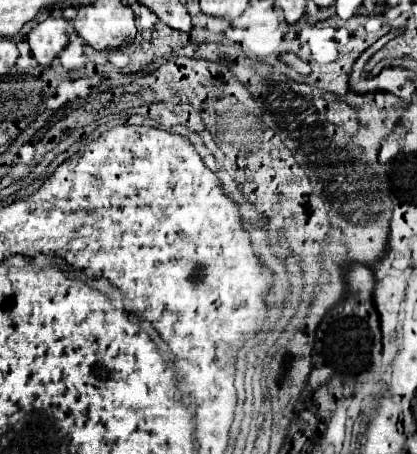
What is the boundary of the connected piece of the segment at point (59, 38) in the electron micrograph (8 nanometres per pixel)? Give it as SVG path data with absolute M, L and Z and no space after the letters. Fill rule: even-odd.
M49 16L47 20L39 22L27 34L31 54L41 66L49 66L53 58L59 56L63 46L69 42L69 22L63 18Z

